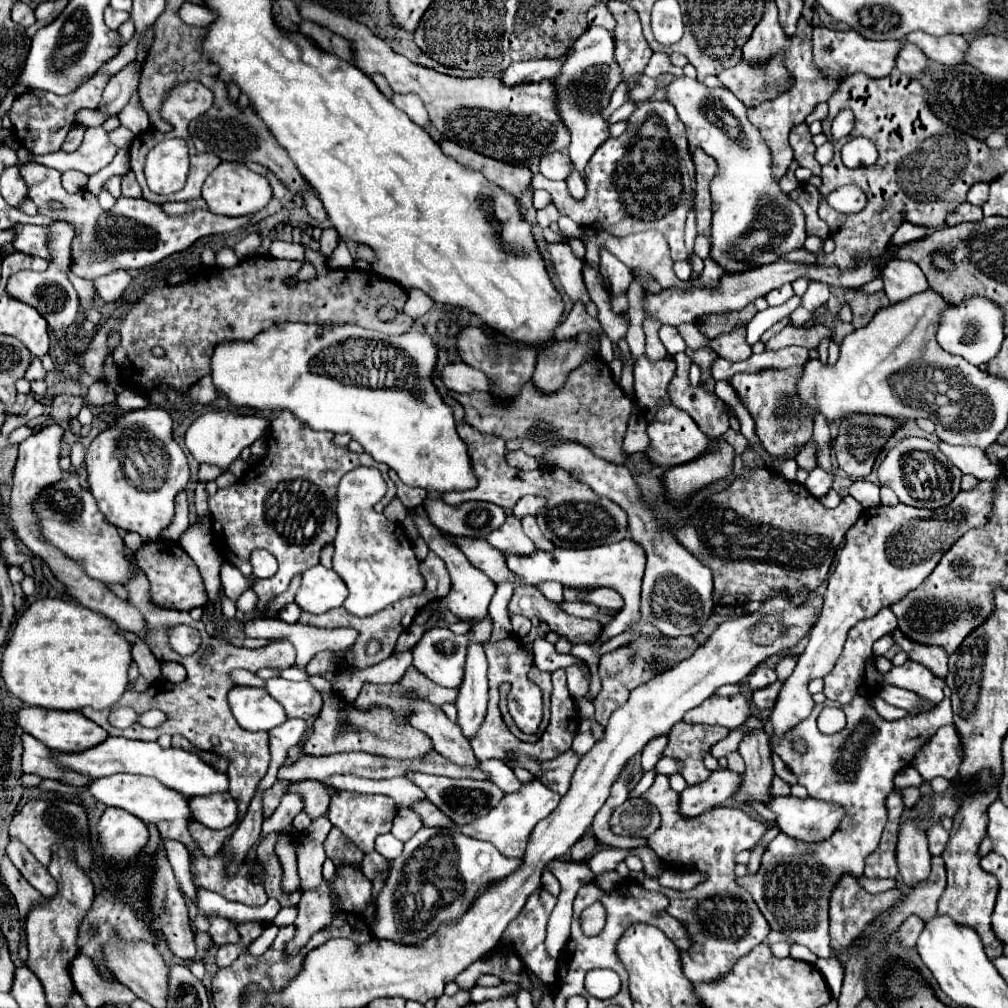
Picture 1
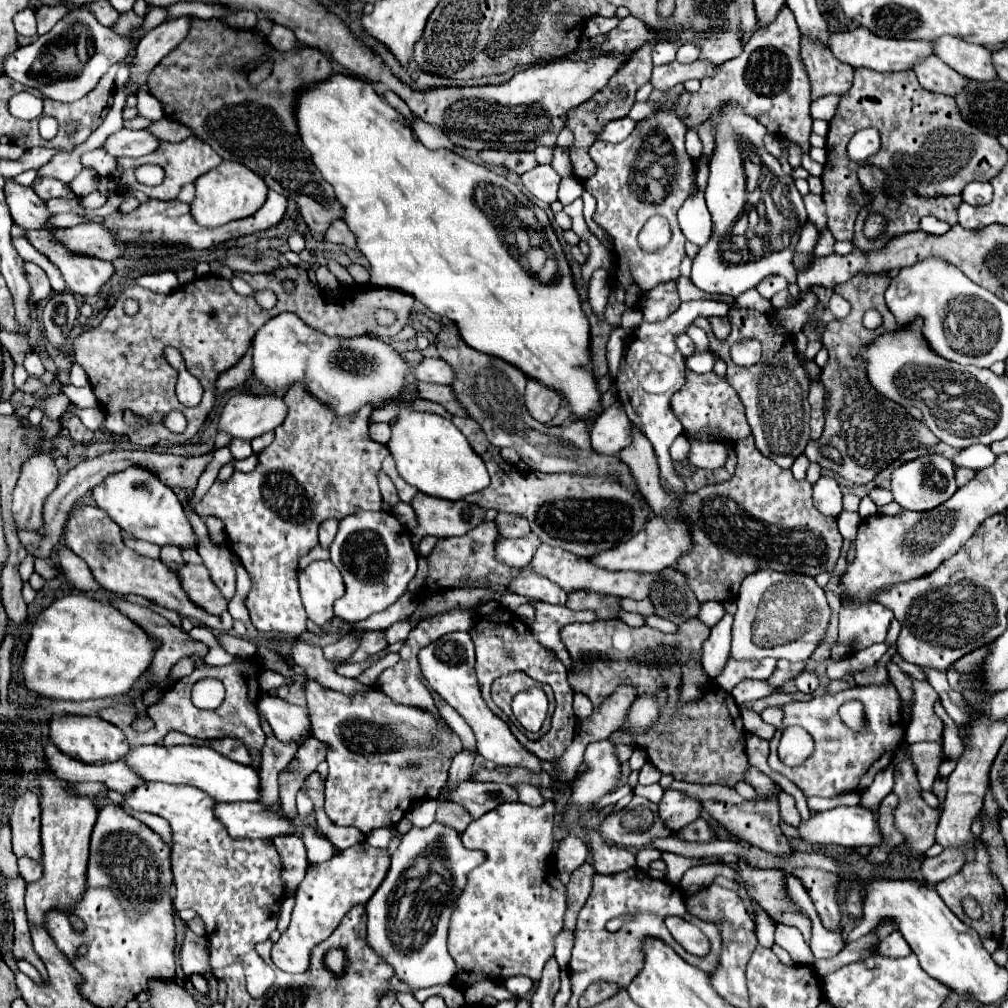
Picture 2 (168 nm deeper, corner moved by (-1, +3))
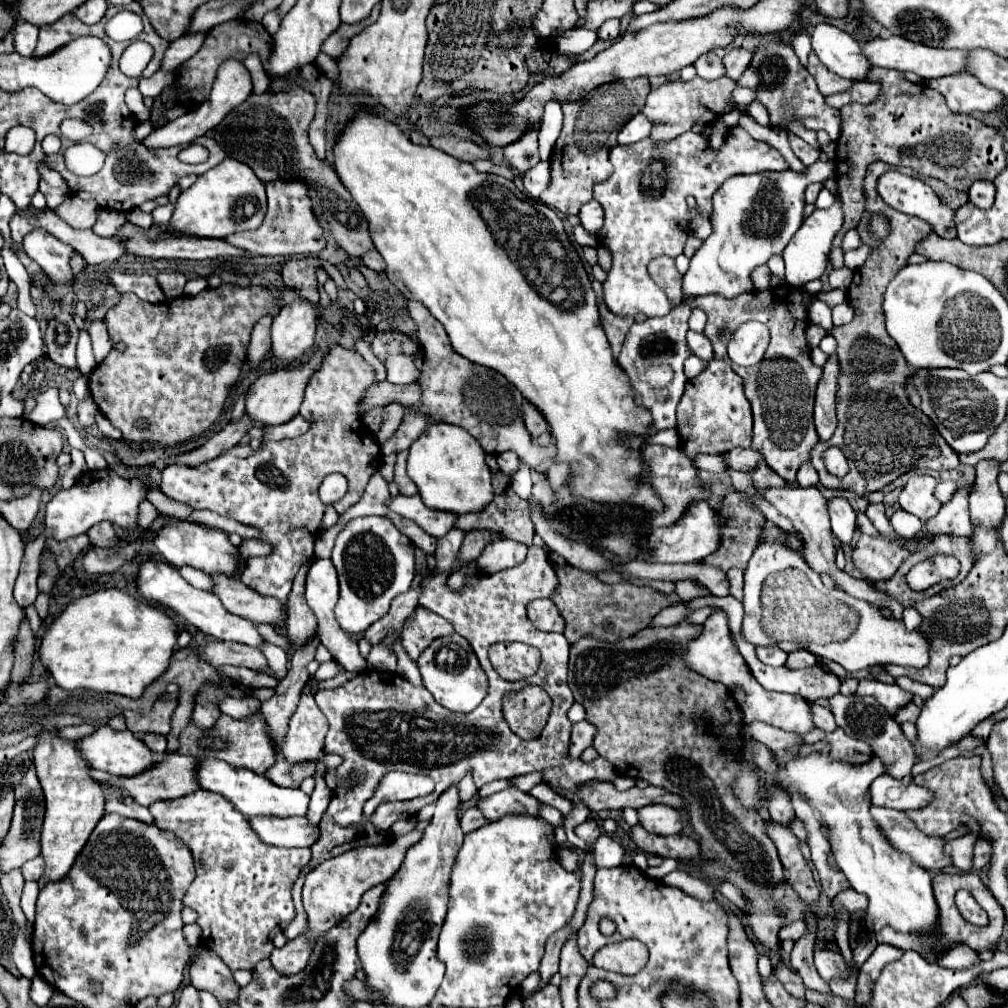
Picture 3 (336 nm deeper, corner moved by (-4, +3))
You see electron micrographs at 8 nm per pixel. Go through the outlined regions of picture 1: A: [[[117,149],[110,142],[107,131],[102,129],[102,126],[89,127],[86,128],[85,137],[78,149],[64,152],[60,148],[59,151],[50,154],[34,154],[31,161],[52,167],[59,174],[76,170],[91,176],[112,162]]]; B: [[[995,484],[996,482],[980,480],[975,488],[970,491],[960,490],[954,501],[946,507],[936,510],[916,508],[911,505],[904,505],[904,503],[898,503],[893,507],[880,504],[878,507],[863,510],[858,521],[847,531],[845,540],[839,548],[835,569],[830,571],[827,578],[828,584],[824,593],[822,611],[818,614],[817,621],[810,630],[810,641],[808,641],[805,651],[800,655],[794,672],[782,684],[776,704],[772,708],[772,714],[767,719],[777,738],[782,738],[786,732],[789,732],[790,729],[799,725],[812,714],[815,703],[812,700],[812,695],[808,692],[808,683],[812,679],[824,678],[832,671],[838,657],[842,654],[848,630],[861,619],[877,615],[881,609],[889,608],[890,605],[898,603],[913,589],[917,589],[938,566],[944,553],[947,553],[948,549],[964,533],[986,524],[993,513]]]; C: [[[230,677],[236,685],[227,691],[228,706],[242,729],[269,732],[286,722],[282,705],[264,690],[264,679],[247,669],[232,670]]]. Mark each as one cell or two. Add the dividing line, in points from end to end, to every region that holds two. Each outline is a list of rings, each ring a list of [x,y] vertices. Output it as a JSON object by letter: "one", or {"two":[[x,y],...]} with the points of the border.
{"A":"one","B":"one","C":{"two":[[236,684],[250,685],[263,688]]}}

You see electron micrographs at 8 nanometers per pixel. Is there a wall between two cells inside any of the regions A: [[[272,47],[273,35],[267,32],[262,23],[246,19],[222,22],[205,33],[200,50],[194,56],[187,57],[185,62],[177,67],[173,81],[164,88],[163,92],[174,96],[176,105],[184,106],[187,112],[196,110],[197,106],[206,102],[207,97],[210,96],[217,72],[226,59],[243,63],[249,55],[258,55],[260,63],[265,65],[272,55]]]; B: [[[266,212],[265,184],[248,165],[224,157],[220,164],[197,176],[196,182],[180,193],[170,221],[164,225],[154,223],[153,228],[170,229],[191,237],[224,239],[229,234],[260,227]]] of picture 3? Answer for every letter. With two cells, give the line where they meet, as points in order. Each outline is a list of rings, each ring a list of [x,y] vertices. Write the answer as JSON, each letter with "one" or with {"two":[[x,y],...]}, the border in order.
{"A":"one","B":"one"}

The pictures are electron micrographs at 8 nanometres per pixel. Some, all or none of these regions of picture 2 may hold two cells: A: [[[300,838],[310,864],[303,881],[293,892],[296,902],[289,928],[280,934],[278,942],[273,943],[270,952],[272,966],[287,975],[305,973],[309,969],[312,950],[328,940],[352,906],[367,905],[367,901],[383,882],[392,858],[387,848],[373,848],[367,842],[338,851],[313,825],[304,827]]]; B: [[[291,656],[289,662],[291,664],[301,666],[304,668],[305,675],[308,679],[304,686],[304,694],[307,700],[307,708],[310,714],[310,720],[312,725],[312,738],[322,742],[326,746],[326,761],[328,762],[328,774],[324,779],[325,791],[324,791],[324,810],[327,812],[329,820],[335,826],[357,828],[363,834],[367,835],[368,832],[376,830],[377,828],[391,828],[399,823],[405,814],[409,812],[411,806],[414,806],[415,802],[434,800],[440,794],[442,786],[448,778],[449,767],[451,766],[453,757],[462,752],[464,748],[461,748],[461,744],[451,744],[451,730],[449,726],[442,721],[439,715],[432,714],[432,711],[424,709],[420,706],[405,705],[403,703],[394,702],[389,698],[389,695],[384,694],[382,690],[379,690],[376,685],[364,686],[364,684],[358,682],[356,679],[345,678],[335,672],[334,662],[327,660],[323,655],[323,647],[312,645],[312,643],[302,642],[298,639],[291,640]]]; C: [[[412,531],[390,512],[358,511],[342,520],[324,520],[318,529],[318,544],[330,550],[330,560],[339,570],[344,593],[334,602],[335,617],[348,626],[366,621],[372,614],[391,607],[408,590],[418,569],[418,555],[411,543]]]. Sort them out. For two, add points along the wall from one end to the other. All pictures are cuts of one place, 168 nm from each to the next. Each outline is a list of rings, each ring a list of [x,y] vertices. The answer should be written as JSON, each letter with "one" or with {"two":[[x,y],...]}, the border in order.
{"A":{"two":[[337,850],[330,858],[324,861],[310,863]]},"B":{"two":[[308,679],[313,678],[323,685],[345,694],[356,693],[366,687]]},"C":{"two":[[339,521],[336,533],[327,547]]}}

